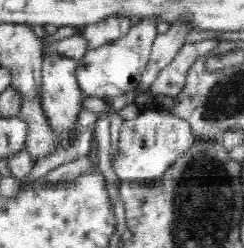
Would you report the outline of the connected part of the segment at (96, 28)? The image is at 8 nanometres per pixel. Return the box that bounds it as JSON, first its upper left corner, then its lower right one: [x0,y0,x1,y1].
[81,16,135,49]

